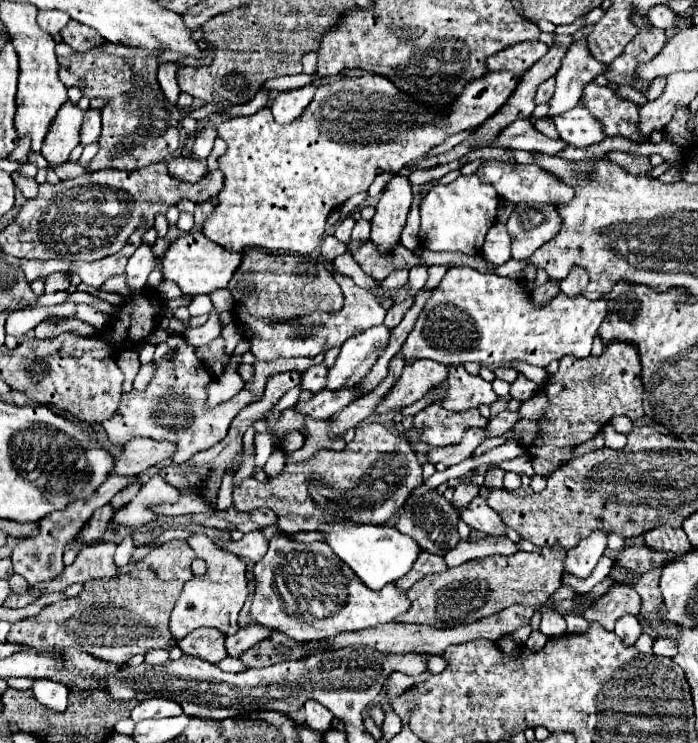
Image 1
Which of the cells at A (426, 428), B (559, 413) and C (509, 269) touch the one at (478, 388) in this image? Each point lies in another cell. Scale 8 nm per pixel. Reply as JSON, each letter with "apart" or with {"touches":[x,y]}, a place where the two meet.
{"A":{"touches":[455,410]},"B":"apart","C":"apart"}

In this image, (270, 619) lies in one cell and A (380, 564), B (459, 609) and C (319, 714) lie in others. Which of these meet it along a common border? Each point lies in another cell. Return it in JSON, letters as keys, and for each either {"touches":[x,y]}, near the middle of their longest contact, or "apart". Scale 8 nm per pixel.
{"A":{"touches":[353,570]},"B":{"touches":[409,608]},"C":"apart"}

